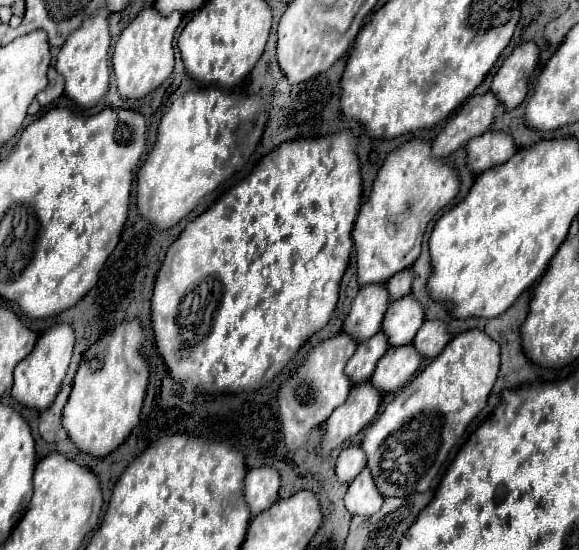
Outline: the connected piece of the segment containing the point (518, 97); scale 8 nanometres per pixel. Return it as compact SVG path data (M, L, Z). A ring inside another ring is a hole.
M525 41L515 47L515 51L495 73L491 93L505 105L505 109L513 109L525 99L529 79L537 67L537 59L539 47L533 41Z

